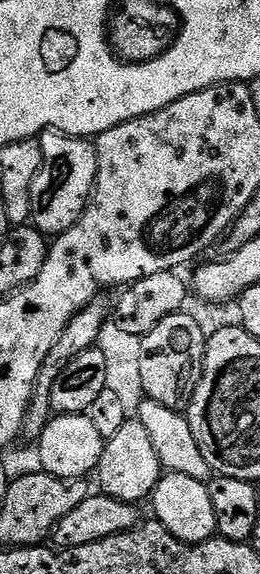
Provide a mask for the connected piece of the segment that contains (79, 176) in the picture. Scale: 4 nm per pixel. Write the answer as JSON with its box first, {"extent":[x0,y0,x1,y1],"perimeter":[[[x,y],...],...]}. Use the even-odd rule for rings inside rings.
{"extent":[30,131,96,237],"perimeter":[[[44,131],[37,136],[42,164],[30,190],[30,223],[46,237],[57,237],[74,227],[94,191],[96,153],[89,138]]]}

